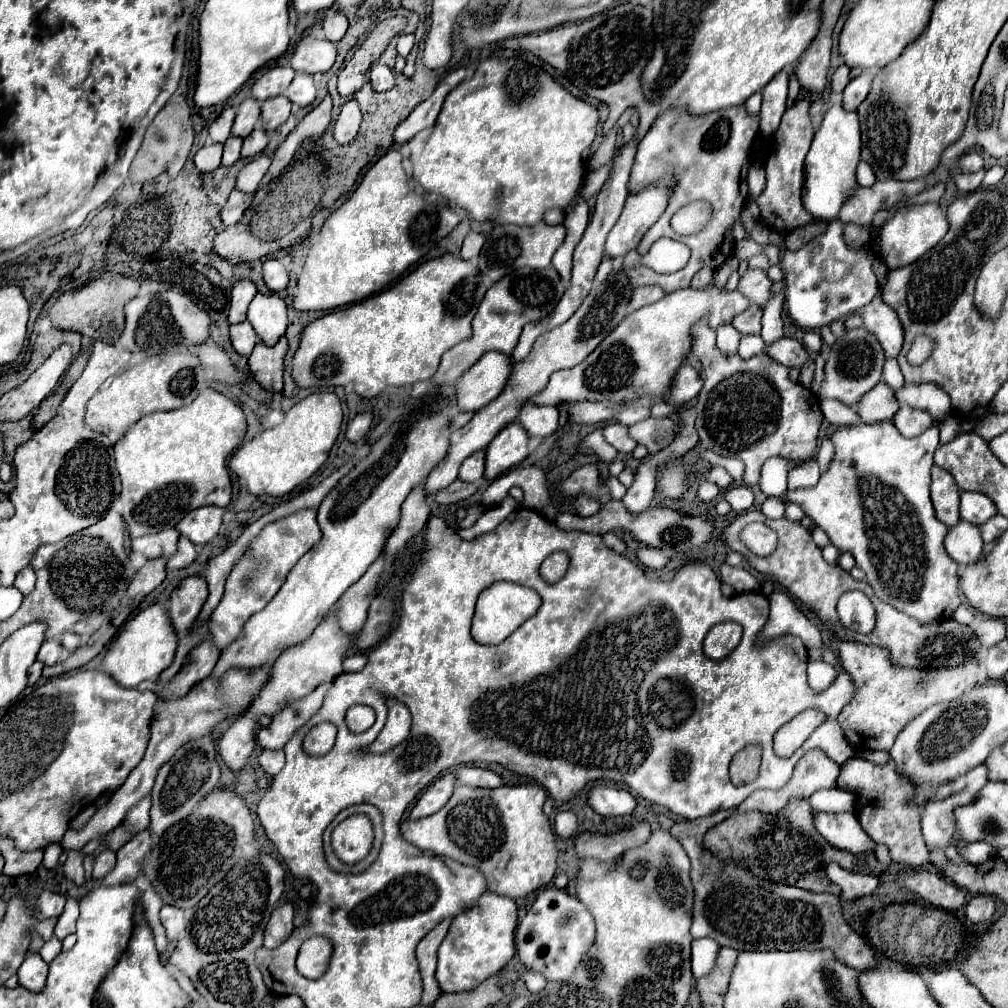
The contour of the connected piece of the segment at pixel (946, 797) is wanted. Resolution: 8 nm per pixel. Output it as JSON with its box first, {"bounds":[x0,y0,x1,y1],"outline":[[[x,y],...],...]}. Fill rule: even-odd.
{"bounds":[921,764,989,850],"outline":[[[979,764],[977,768],[969,770],[967,774],[963,774],[959,778],[955,778],[953,782],[947,782],[947,784],[938,788],[931,802],[923,808],[923,814],[921,814],[923,836],[925,836],[925,842],[927,842],[929,850],[945,850],[947,844],[951,844],[951,836],[955,834],[955,808],[959,808],[963,804],[971,804],[971,800],[975,800],[975,796],[979,794],[979,790],[987,782],[989,782],[987,766]]]}

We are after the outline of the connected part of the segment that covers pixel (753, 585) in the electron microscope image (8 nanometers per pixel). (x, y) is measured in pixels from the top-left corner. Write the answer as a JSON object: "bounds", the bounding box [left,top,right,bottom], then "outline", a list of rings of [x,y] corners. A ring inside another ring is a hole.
{"bounds":[721,564,759,594],"outline":[[[727,564],[721,566],[721,582],[731,586],[737,594],[759,591],[759,583],[751,572],[745,572],[743,568],[731,568]]]}

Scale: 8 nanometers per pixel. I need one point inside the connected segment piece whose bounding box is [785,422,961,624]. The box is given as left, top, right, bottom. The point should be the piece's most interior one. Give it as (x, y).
(873, 500)

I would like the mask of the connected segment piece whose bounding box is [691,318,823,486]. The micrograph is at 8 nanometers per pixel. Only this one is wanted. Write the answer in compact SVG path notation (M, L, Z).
M707 318L691 328L691 338L691 352L701 360L705 370L705 384L695 406L695 430L701 448L743 460L745 486L759 482L761 466L771 456L787 460L807 460L815 456L817 434L823 422L819 398L799 382L791 382L787 366L771 360L767 354L749 360L723 356L715 344L715 330L707 326Z

